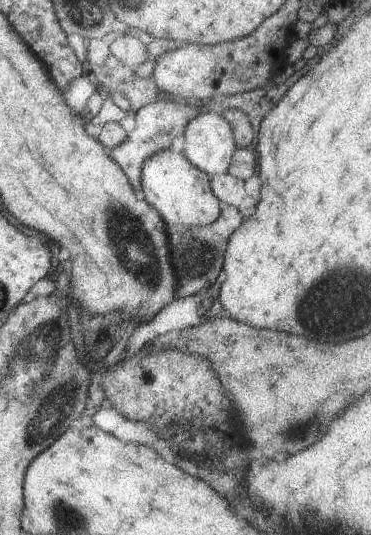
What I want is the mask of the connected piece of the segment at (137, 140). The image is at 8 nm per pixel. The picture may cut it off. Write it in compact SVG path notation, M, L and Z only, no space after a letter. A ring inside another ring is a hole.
M162 100L141 107L133 115L135 124L133 129L126 133L124 141L120 145L107 150L109 158L117 163L117 166L125 173L131 188L139 195L141 188L140 168L142 162L154 152L167 149L173 139L184 133L185 125L195 118L201 111L198 106L187 105L183 101Z

